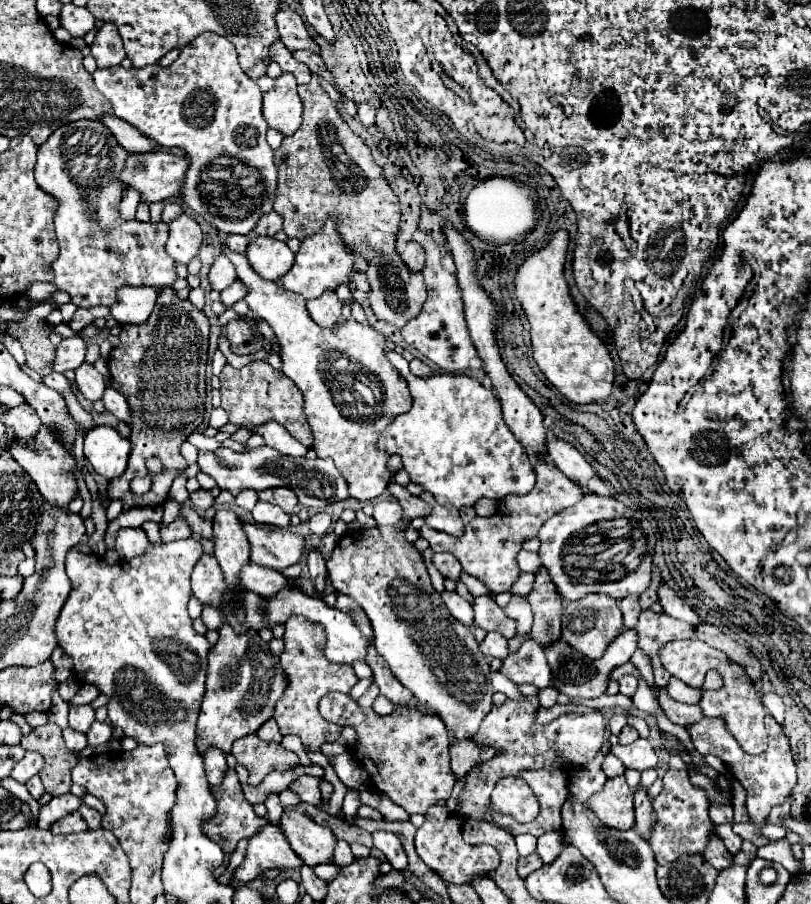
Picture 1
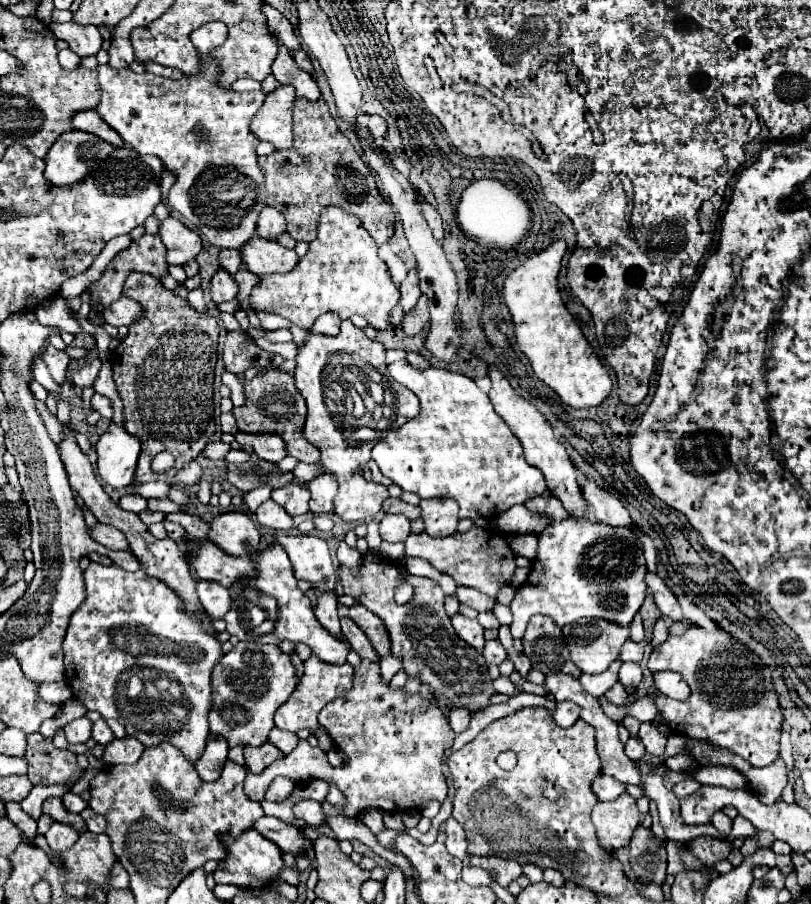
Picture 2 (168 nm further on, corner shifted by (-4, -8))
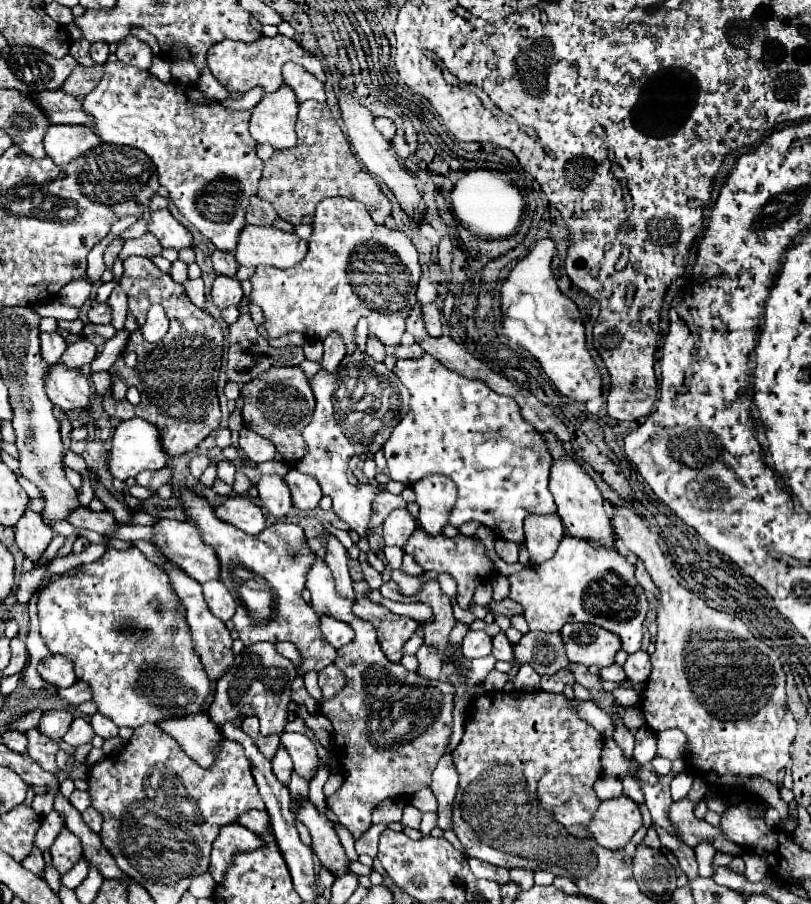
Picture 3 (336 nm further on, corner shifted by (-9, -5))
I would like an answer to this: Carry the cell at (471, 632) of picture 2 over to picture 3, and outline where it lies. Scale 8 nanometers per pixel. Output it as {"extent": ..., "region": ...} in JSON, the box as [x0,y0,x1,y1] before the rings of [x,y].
{"extent":[462,631,492,659],"region":[[[468,631],[462,643],[462,655],[466,659],[486,657],[492,653],[492,639],[484,631]]]}

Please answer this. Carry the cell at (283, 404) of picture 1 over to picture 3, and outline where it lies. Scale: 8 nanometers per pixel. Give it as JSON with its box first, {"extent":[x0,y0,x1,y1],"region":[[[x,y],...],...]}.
{"extent":[242,367,314,465],"region":[[[274,367],[260,373],[254,381],[242,387],[242,399],[244,399],[242,417],[244,417],[244,425],[250,431],[272,441],[276,451],[290,465],[294,465],[306,455],[302,429],[312,421],[314,395],[312,395],[308,377],[300,367]]]}

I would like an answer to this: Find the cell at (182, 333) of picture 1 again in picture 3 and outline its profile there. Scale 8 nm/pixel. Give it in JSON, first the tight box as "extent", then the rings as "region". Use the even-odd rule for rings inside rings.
{"extent":[102,257,222,457],"region":[[[128,257],[124,261],[124,275],[120,287],[128,295],[128,309],[138,321],[138,329],[130,333],[124,353],[110,367],[114,375],[120,375],[126,387],[136,387],[140,391],[140,403],[130,405],[128,399],[116,401],[112,387],[102,395],[102,407],[112,419],[124,421],[132,417],[142,417],[150,423],[158,423],[162,445],[174,457],[192,451],[204,437],[220,427],[220,405],[216,395],[216,381],[222,361],[222,329],[220,323],[204,309],[198,309],[186,295],[184,287],[174,283],[168,273],[162,273],[146,257]],[[152,303],[160,303],[170,319],[168,335],[158,343],[148,343],[142,337],[142,323],[146,321],[146,311]],[[134,351],[138,355],[136,367],[124,365],[124,355]]]}

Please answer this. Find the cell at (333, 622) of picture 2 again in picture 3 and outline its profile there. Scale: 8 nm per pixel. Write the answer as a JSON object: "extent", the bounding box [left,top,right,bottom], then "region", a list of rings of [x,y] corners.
{"extent":[320,615,354,649],"region":[[[322,615],[320,617],[320,623],[322,623],[322,635],[324,639],[334,647],[334,649],[340,649],[342,645],[350,643],[354,639],[354,631],[350,629],[350,625],[346,625],[344,621],[338,621],[334,617],[326,617]]]}

